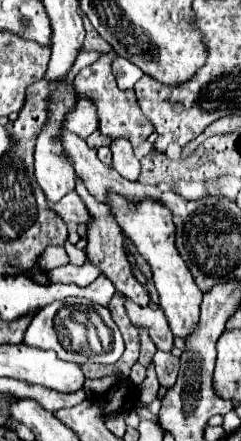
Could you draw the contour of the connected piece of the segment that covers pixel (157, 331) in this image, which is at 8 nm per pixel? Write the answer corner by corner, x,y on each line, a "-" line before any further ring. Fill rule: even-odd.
126,300
126,310
128,310
128,316
130,316
132,324
148,330
156,348
160,348
164,352
170,352
174,348
174,336
170,332
166,316
160,308
158,310
152,310
150,306
148,308
138,308
132,300

